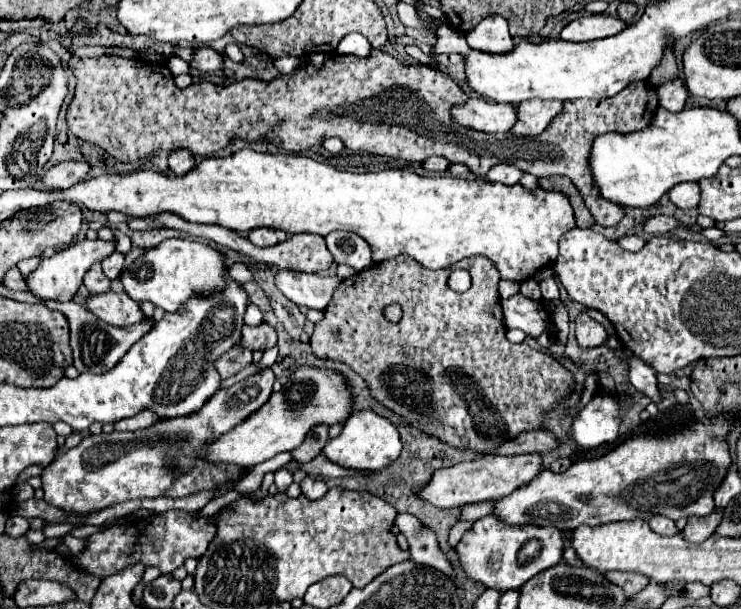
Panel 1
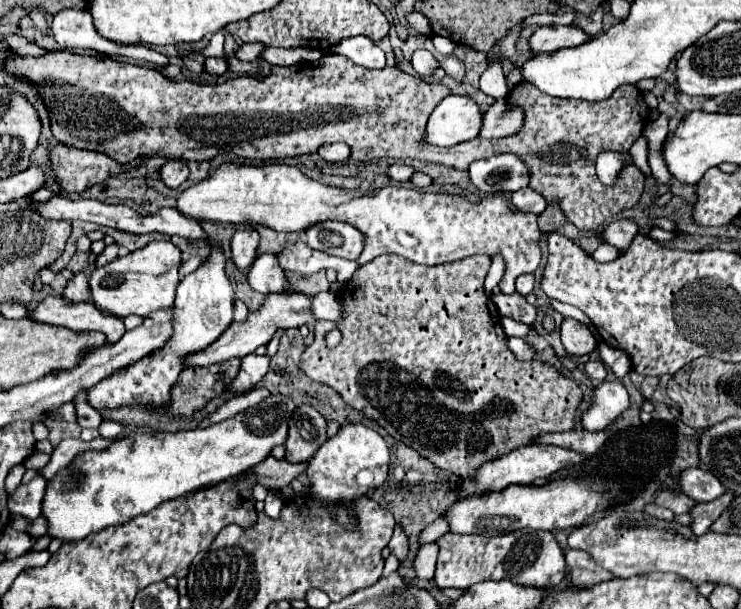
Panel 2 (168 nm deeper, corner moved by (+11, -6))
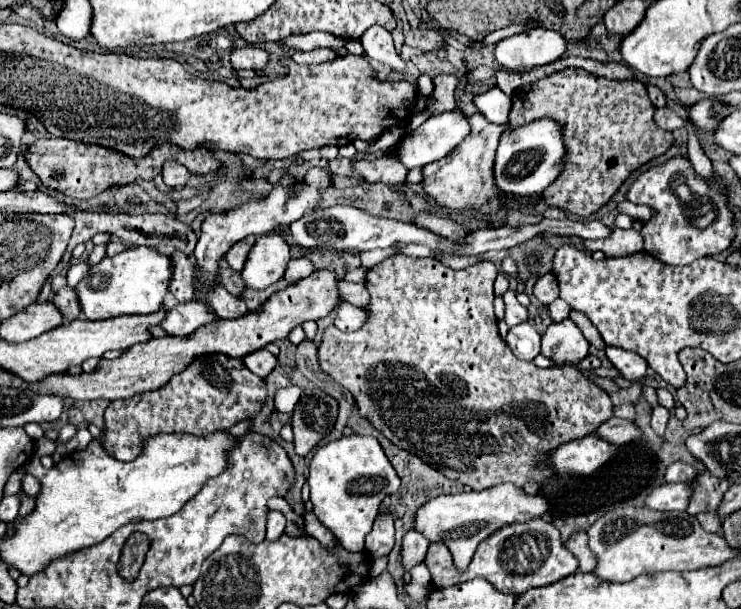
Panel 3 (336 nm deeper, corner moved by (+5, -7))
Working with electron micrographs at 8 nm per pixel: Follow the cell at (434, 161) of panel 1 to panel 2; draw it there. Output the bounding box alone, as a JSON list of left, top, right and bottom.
[388,163,416,183]

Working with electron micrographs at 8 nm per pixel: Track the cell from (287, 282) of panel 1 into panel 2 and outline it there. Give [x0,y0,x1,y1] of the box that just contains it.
[248,255,294,295]

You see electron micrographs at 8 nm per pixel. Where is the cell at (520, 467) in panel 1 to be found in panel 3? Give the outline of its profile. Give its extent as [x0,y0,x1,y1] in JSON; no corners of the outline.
[550,434,618,476]

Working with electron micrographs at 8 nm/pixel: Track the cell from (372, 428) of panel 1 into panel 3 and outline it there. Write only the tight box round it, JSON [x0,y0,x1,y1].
[308,434,400,552]

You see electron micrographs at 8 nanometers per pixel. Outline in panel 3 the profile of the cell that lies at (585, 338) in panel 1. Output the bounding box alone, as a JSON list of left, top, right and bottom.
[540,320,588,364]

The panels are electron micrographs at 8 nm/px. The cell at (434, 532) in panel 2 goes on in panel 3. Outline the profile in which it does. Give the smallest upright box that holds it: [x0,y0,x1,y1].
[400,530,430,570]

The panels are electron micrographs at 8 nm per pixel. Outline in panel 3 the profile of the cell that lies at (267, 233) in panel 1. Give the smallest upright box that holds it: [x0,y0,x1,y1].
[224,236,256,272]

